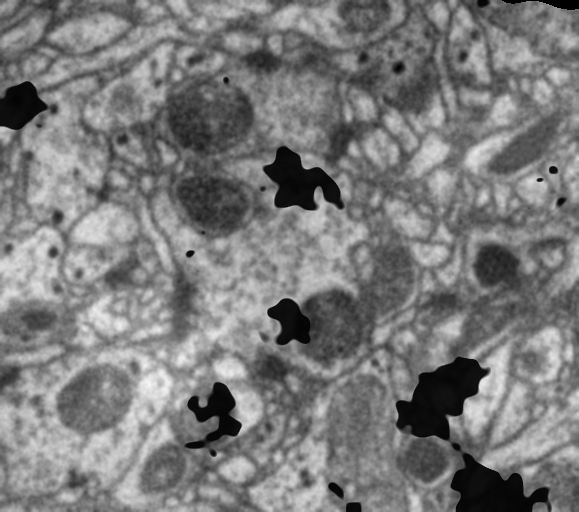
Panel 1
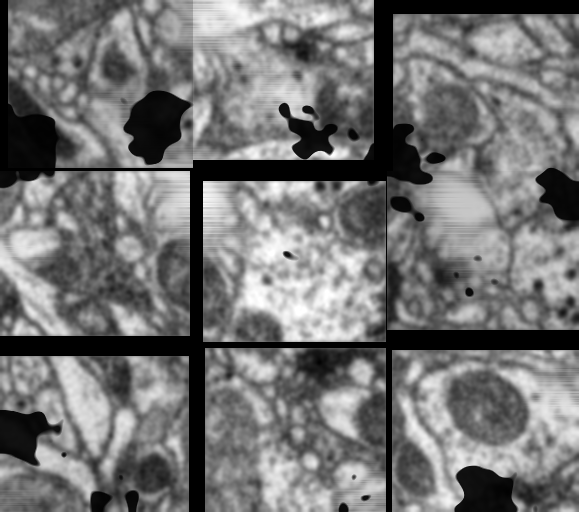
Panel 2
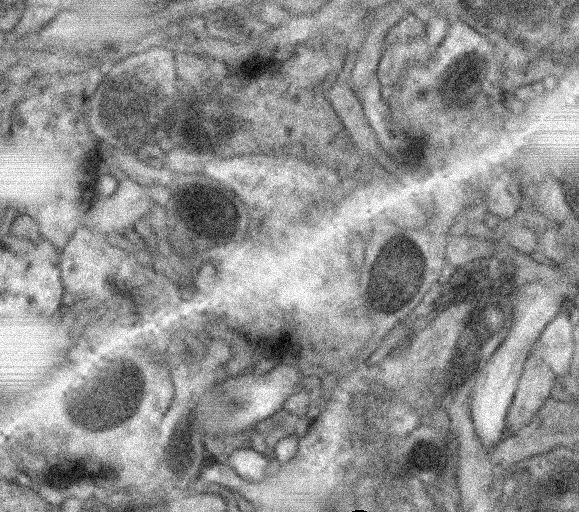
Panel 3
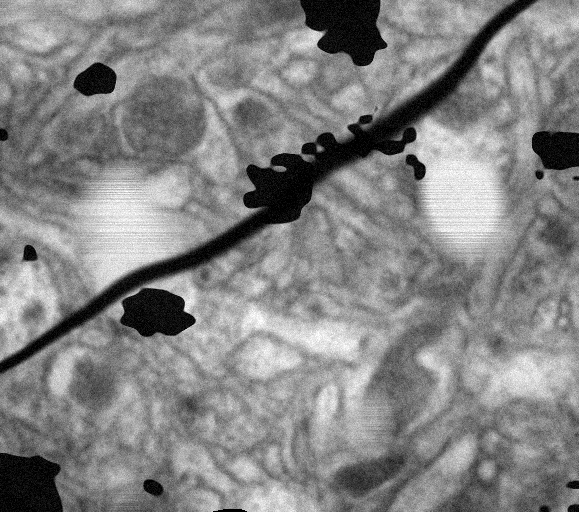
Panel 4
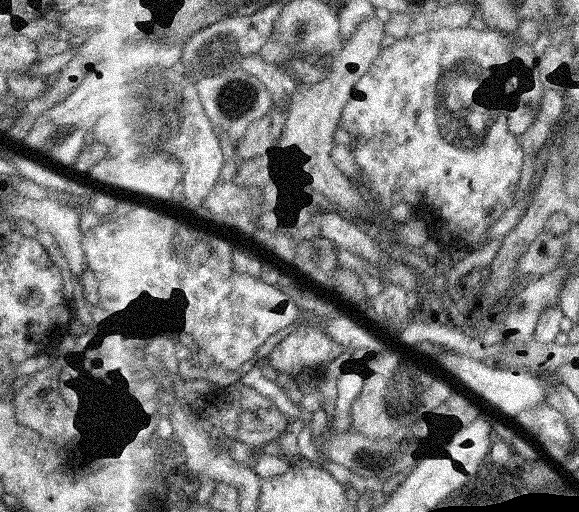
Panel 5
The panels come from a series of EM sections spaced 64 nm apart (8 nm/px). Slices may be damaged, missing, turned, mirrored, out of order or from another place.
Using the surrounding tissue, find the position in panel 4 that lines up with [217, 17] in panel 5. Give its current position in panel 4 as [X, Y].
[232, 37]

